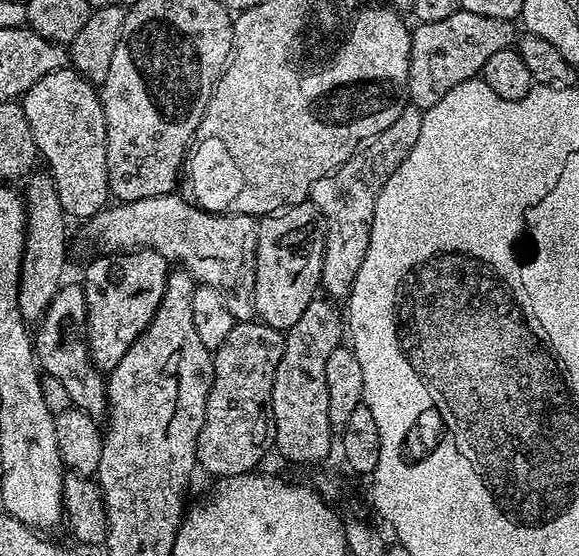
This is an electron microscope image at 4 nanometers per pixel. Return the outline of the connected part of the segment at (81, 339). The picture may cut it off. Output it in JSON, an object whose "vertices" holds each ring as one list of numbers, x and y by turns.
{"vertices":[[64,282,57,297,49,301,49,309,45,309,43,318,34,328,33,346,42,374,61,381,69,392,71,406,89,413,97,421,102,420,107,414,107,385,104,372,95,368,87,347,87,302,82,282]]}

